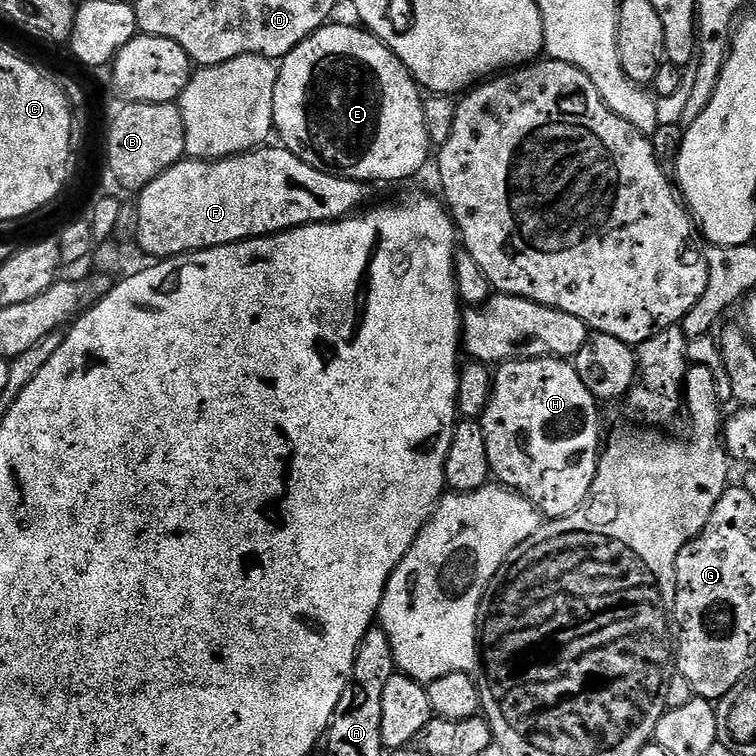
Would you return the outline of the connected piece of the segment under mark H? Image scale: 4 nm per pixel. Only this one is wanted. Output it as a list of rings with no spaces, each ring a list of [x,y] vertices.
[[[558,356],[509,360],[497,367],[492,397],[478,423],[486,438],[486,458],[491,475],[505,488],[524,496],[545,517],[569,516],[590,494],[596,464],[602,451],[600,408],[596,396],[578,378],[575,363]]]

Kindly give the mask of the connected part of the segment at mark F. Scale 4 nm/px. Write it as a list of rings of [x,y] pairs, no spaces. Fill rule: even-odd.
[[[261,146],[251,152],[243,152],[240,156],[228,156],[224,160],[194,160],[185,158],[174,166],[170,166],[154,182],[150,182],[145,188],[139,189],[140,201],[134,204],[136,209],[136,239],[135,243],[148,258],[171,258],[174,256],[186,256],[189,252],[201,252],[207,248],[217,248],[223,244],[236,244],[239,240],[256,240],[260,236],[272,236],[276,232],[285,232],[291,228],[301,228],[307,224],[325,224],[331,220],[343,220],[363,209],[369,203],[367,183],[350,178],[342,178],[334,174],[326,174],[298,158],[293,152],[289,152],[283,146]]]

